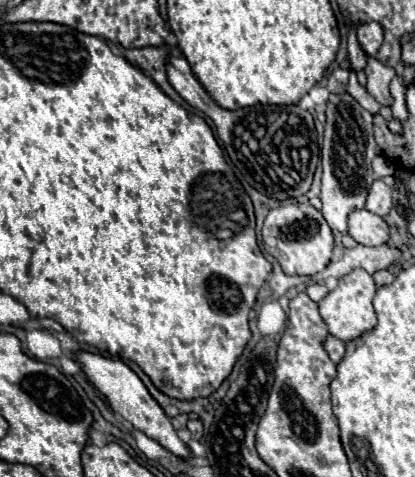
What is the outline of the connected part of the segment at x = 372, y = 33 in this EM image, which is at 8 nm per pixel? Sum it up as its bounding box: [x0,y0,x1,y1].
[356,22,384,56]

